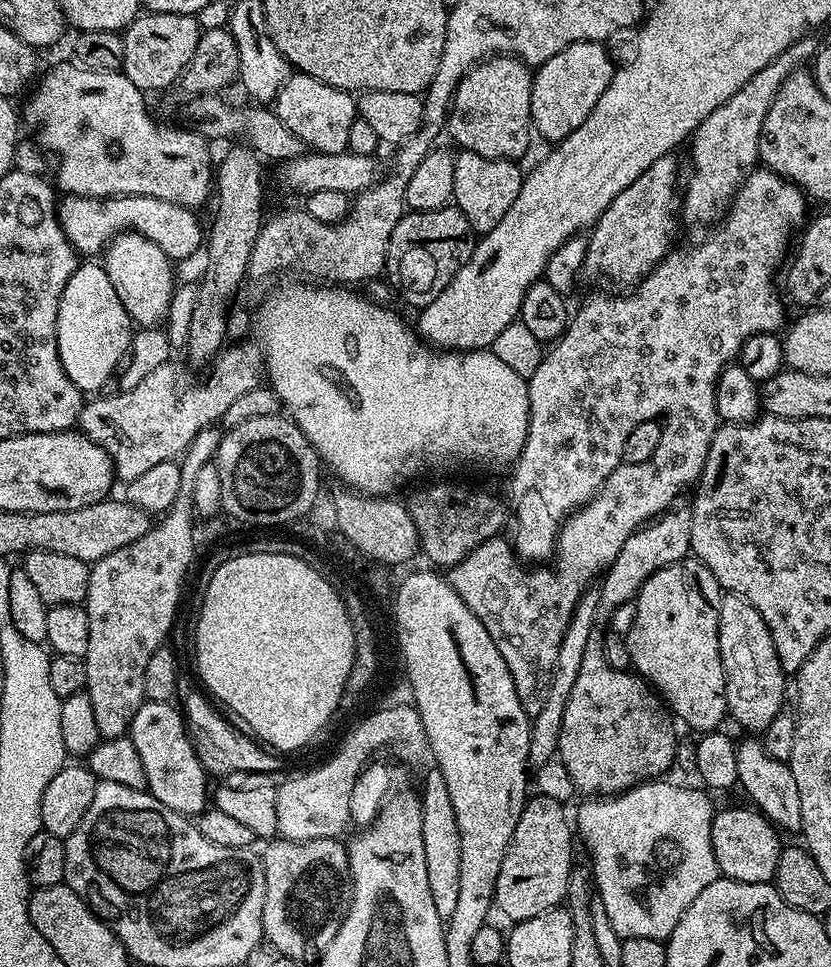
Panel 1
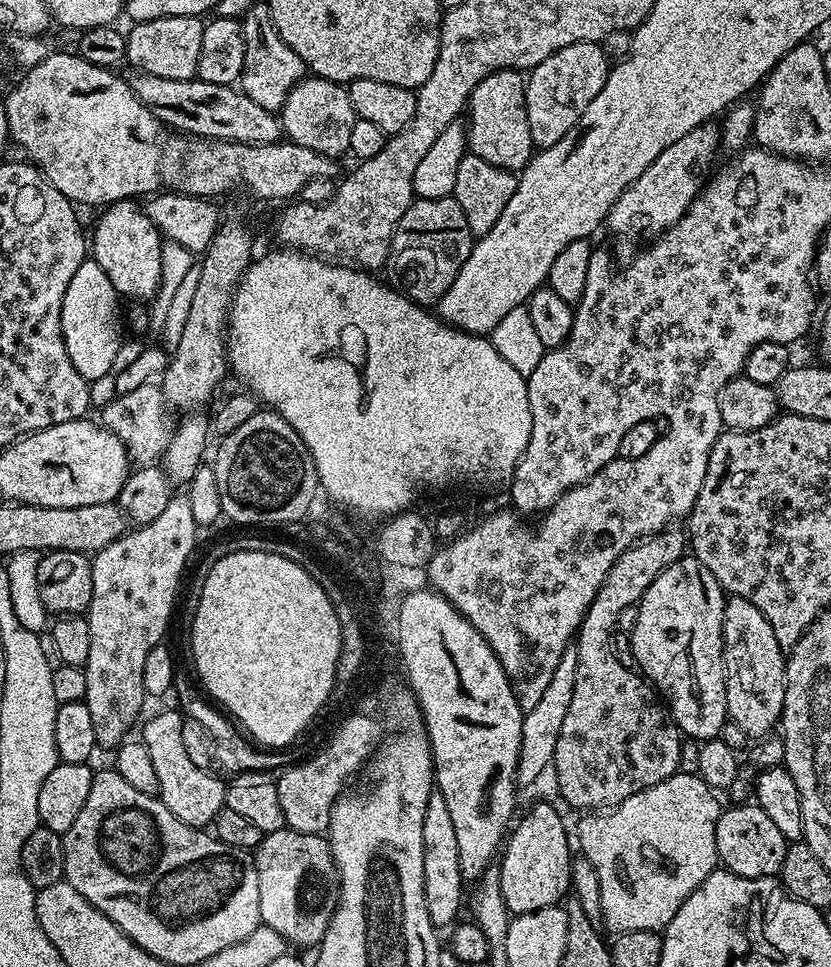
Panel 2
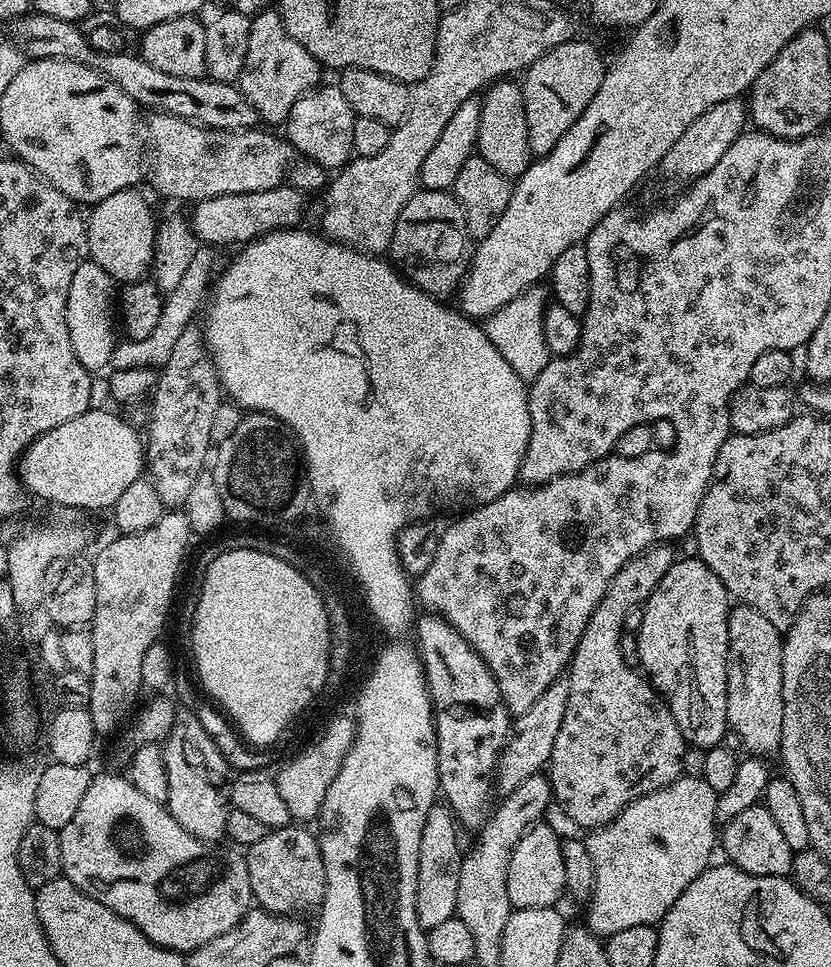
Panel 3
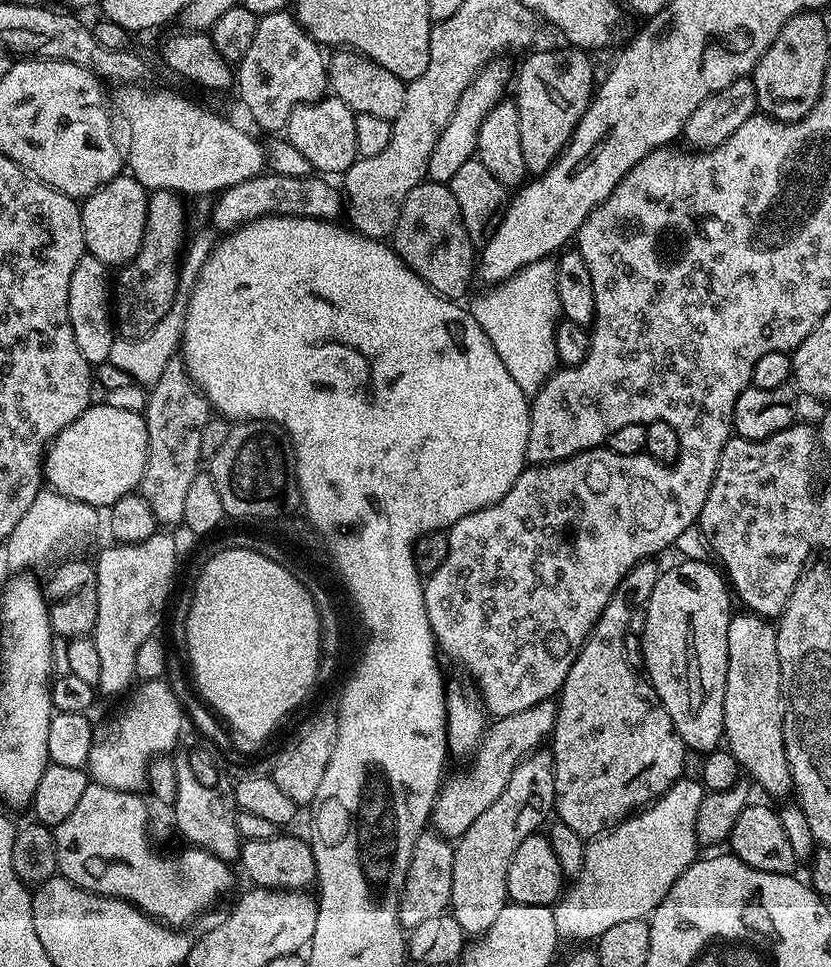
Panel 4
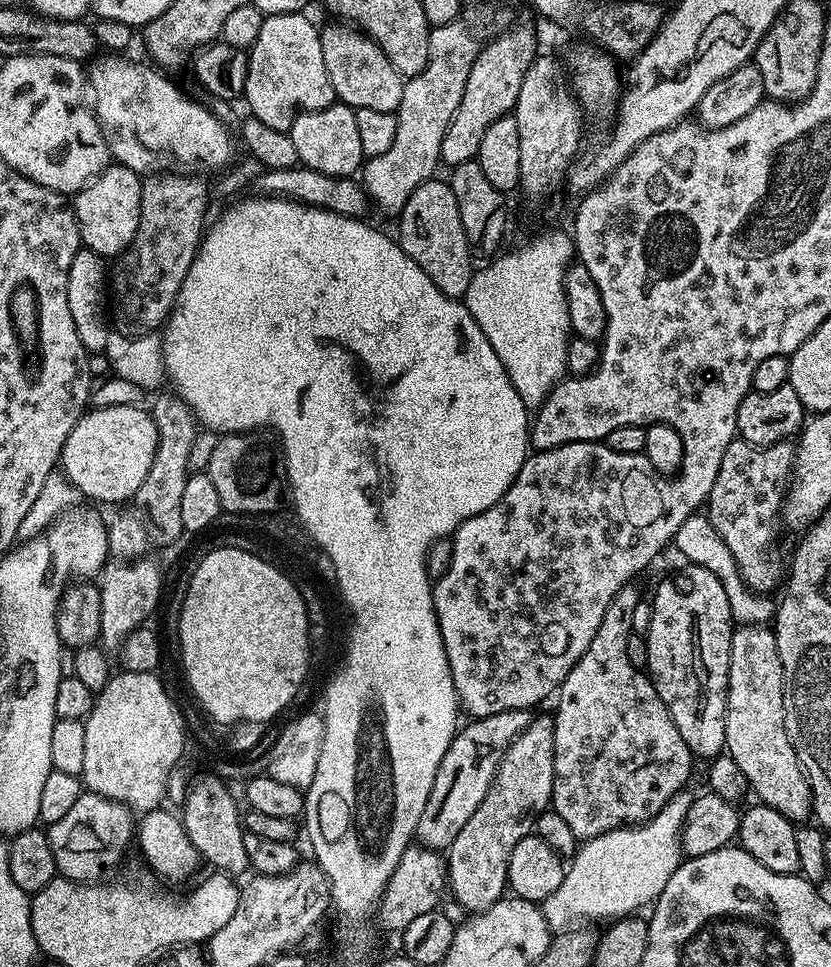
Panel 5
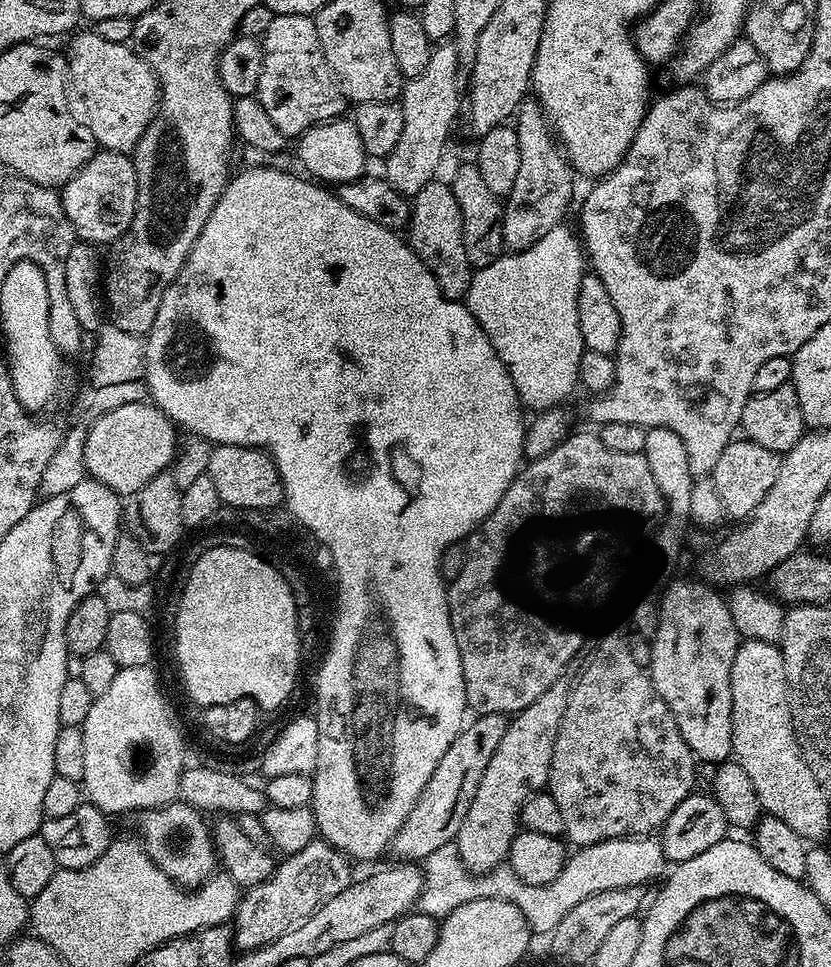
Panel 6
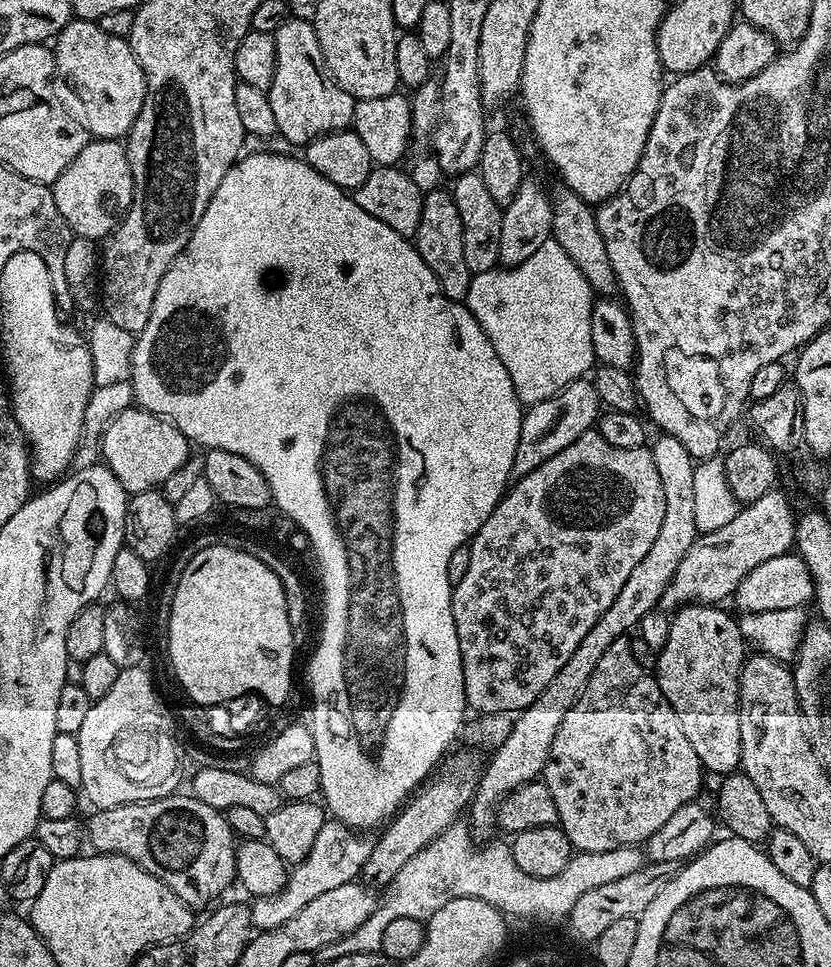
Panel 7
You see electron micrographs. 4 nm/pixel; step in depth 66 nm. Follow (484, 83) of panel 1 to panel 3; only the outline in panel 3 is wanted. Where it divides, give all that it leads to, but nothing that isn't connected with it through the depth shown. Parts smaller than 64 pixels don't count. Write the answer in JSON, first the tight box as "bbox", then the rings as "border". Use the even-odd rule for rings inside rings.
{"bbox":[476,78,534,178],"border":[[[501,78],[488,90],[480,107],[480,125],[476,139],[476,152],[498,174],[509,178],[519,178],[533,163],[534,157],[528,148],[528,131],[526,130],[526,110],[524,109],[524,94],[515,79]]]}

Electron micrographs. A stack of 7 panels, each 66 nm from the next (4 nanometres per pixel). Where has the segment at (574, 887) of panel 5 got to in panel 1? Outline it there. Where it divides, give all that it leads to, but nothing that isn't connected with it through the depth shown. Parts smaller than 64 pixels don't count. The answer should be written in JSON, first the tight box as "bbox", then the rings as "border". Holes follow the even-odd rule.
{"bbox":[574,778,718,941],"border":[[[657,778],[629,788],[611,798],[592,798],[576,812],[574,828],[584,839],[592,855],[592,872],[596,875],[596,888],[600,891],[599,907],[603,908],[610,926],[621,938],[654,938],[667,941],[678,926],[682,914],[718,879],[718,869],[712,849],[712,818],[714,807],[707,791],[683,788],[680,784],[667,784],[667,779]]]}

